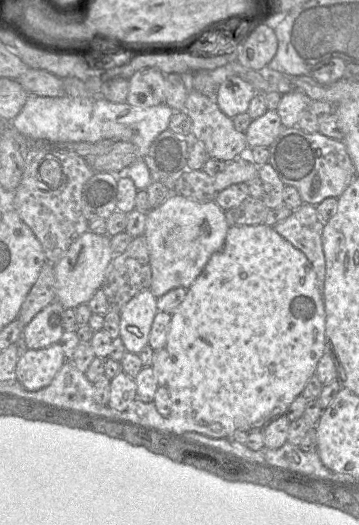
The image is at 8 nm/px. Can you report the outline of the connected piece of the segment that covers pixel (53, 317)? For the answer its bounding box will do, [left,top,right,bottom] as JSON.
[22,301,65,349]

